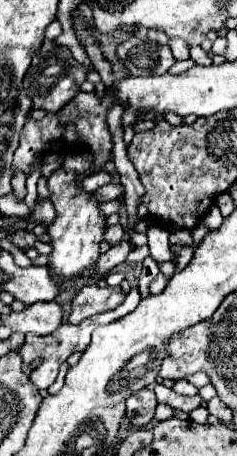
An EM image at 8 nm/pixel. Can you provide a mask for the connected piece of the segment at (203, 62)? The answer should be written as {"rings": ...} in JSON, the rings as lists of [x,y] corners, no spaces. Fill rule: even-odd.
{"rings":[[[201,46],[190,47],[190,58],[197,65],[201,65],[201,66],[209,66],[213,63],[212,59],[208,57],[208,55],[201,48]]]}

